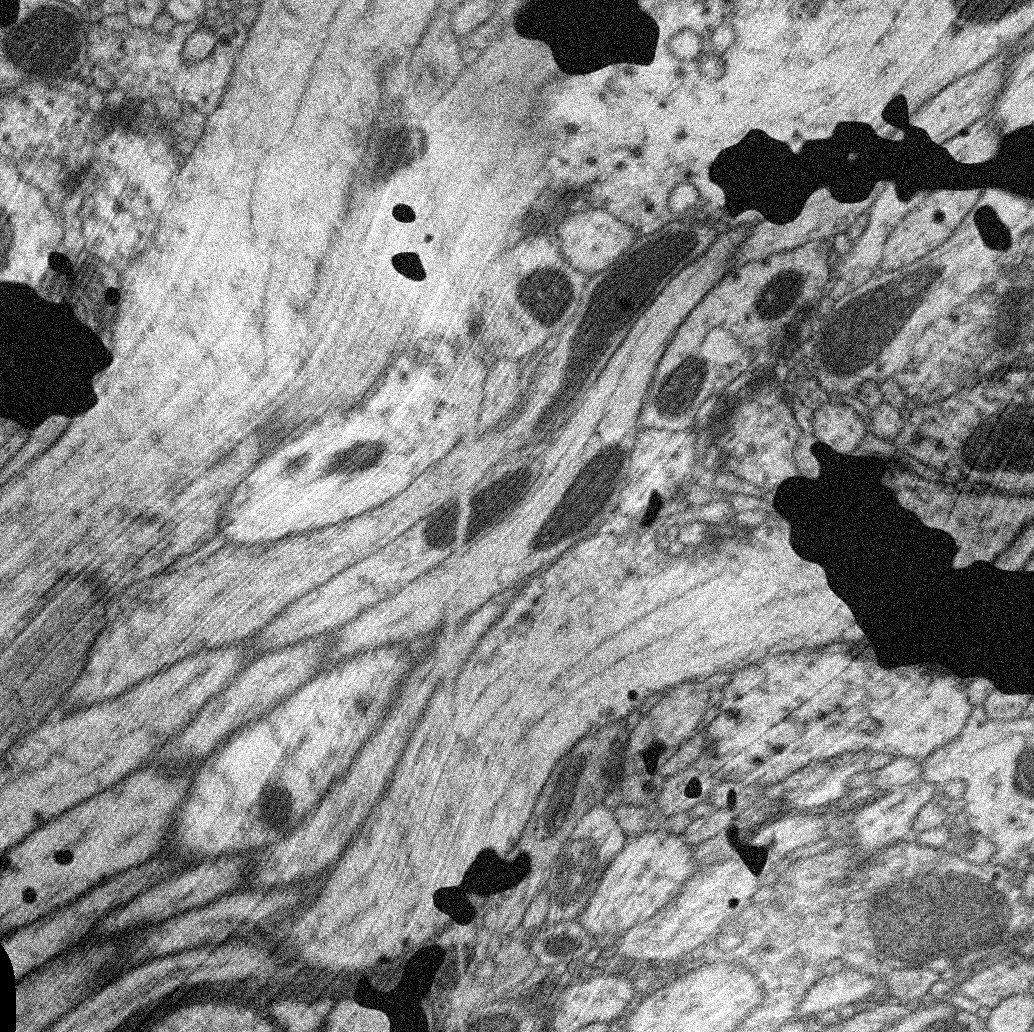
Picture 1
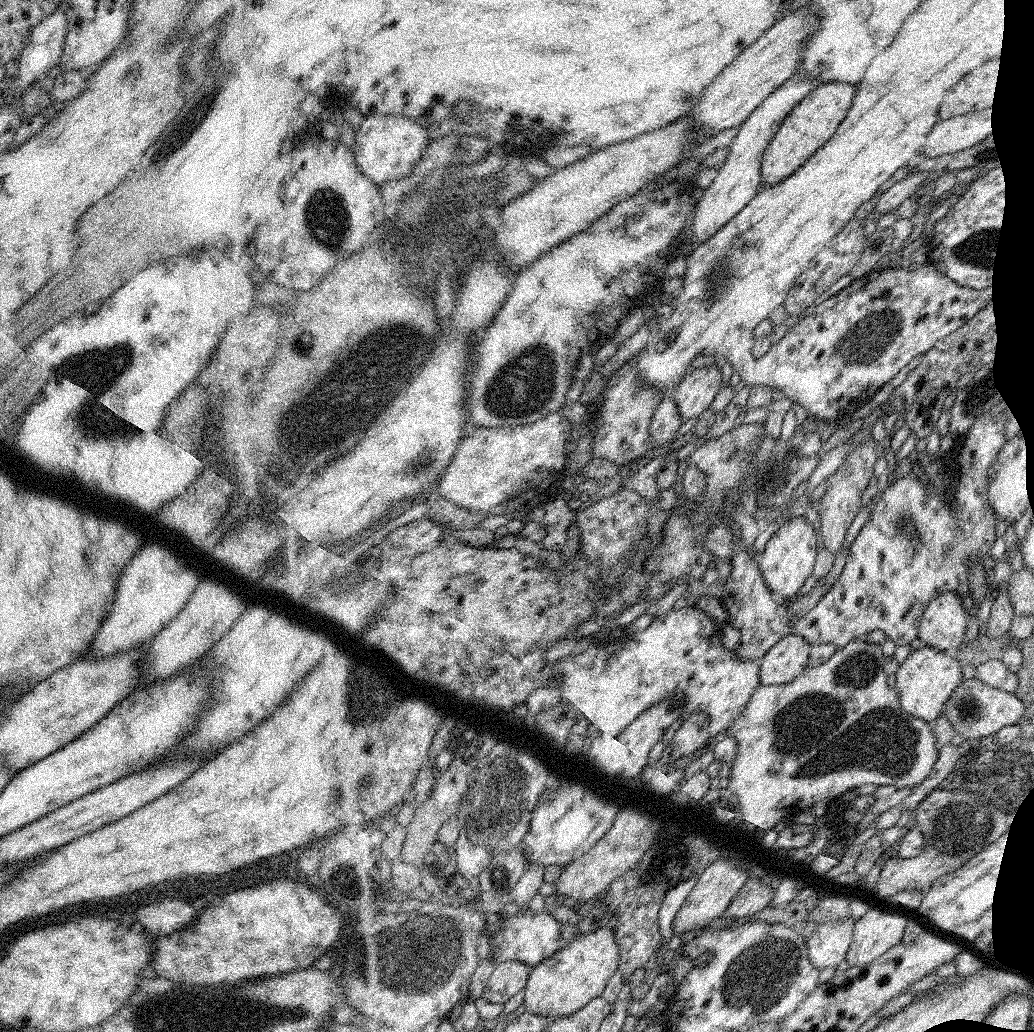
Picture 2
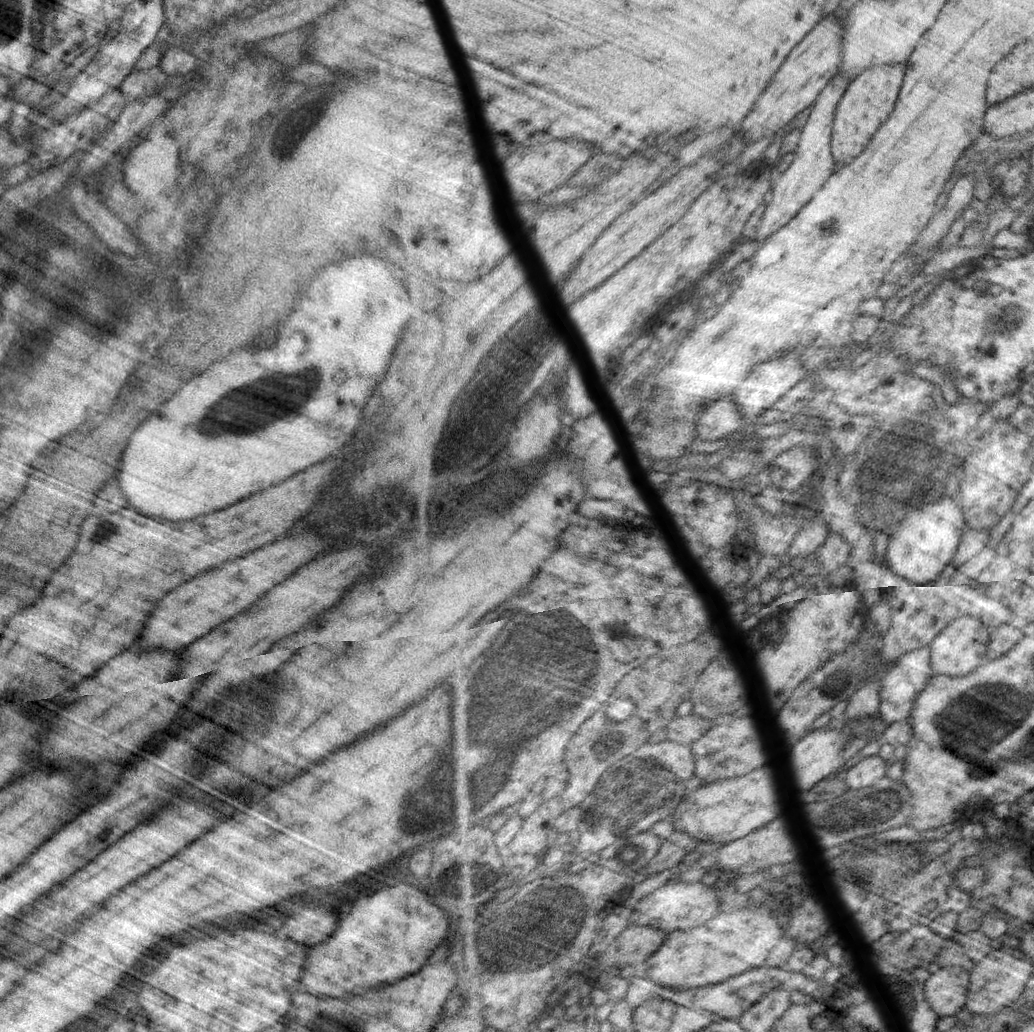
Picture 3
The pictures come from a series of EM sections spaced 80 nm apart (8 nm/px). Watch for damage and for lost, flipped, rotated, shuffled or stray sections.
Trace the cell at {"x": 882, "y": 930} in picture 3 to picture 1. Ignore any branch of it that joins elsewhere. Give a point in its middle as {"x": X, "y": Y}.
{"x": 911, "y": 984}

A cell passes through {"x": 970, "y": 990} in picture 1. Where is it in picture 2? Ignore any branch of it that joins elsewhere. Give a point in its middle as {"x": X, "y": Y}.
{"x": 837, "y": 906}

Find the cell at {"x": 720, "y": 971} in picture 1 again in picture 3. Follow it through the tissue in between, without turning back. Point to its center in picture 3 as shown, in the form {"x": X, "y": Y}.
{"x": 735, "y": 942}

